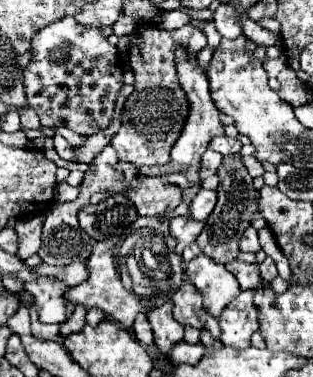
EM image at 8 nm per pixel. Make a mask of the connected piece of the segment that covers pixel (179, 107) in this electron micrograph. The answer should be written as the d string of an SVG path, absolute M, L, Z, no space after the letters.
M190 23L174 31L164 31L156 25L138 25L130 35L128 63L136 77L134 93L126 99L122 125L110 141L120 161L130 161L134 165L164 165L170 161L170 151L178 141L190 111L190 103L176 73L174 51L178 47L190 57L196 57L206 47L206 35Z

